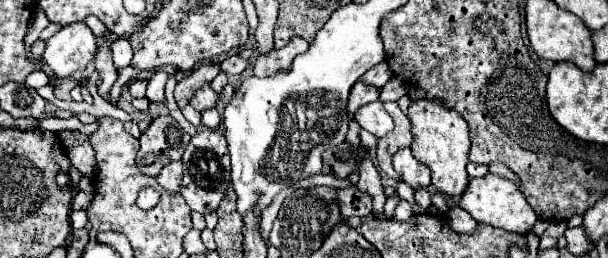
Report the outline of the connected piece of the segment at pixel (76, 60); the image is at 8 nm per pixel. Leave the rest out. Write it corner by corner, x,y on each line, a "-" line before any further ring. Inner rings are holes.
71,23
47,41
43,59
57,77
85,71
95,59
97,37
85,23

